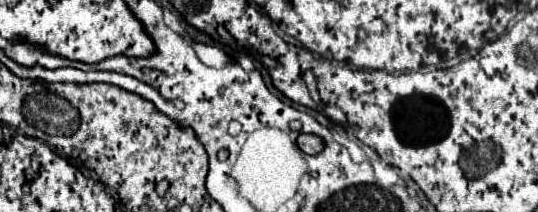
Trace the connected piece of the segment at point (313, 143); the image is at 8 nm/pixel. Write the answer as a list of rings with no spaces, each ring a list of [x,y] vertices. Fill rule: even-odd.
[[[305,133],[299,135],[297,145],[299,145],[299,149],[301,149],[303,153],[309,153],[309,155],[317,155],[317,153],[323,151],[323,147],[325,147],[323,139],[319,139],[317,135],[305,135]]]

